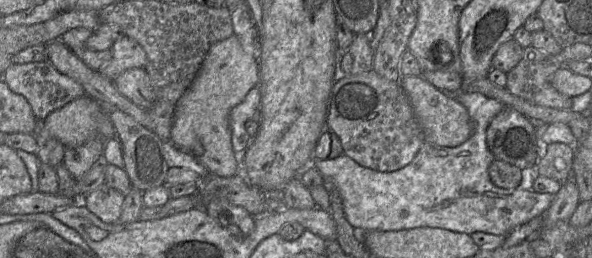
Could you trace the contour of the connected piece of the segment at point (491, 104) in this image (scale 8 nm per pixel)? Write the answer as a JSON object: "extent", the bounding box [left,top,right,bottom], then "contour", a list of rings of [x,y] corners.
{"extent":[315,88,555,237],"contour":[[[463,88],[443,92],[463,104],[474,122],[474,131],[464,143],[443,147],[424,142],[409,164],[386,172],[364,167],[345,154],[315,159],[315,167],[323,178],[334,182],[342,200],[344,215],[354,228],[398,231],[432,227],[469,235],[481,231],[506,237],[518,227],[517,222],[531,217],[531,213],[512,216],[512,208],[507,206],[519,203],[523,192],[531,193],[531,203],[548,198],[553,200],[555,195],[535,192],[528,185],[503,189],[491,182],[488,168],[495,156],[487,146],[486,131],[493,117],[505,107],[503,103]]]}

